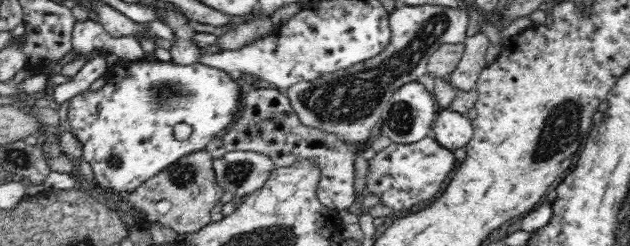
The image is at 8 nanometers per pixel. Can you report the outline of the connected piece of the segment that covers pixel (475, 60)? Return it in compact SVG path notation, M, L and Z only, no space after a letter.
M479 32L468 36L463 43L465 45L464 53L454 71L447 76L447 81L457 90L475 90L481 71L487 67L485 53L489 48L490 40Z

